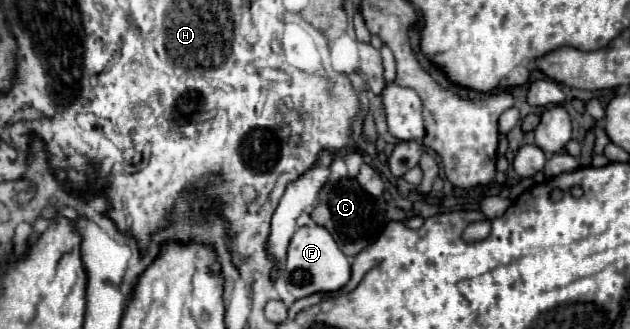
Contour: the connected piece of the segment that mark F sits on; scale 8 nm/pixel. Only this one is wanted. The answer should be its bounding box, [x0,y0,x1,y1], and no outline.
[284,222,350,298]

